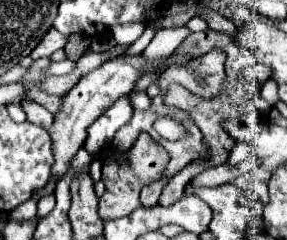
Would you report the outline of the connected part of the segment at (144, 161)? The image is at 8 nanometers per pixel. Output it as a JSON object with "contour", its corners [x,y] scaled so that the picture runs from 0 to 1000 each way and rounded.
{"contour":[[[519,571],[477,579],[477,596],[443,629],[415,629],[415,621],[380,613],[380,621],[345,629],[345,646],[359,646],[352,754],[366,763],[366,804],[345,829],[345,896],[359,913],[443,904],[470,871],[484,871],[491,863],[491,838],[484,838],[491,788],[519,763],[568,746],[568,713],[582,696],[582,629]]]}

